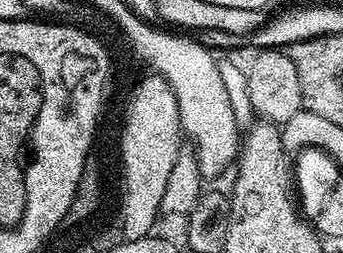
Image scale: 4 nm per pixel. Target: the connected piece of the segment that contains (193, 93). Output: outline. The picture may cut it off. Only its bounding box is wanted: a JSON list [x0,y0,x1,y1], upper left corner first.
[121,16,241,180]

